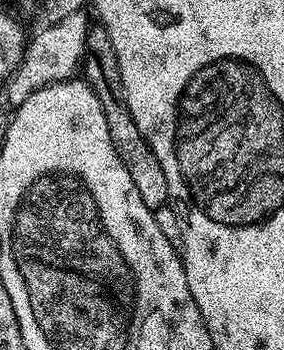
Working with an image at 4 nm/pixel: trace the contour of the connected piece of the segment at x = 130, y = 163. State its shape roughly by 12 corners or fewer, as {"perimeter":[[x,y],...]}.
{"perimeter":[[101,24],[88,32],[84,77],[112,144],[144,204],[170,197],[124,96],[116,48]]}

